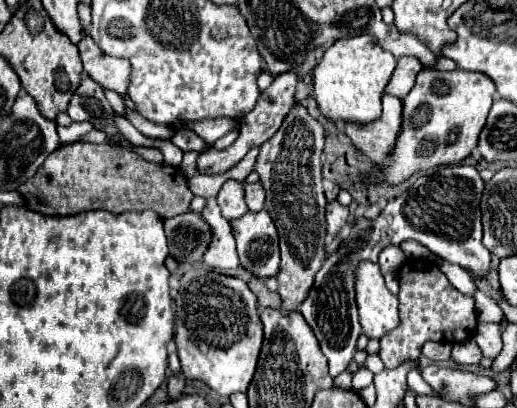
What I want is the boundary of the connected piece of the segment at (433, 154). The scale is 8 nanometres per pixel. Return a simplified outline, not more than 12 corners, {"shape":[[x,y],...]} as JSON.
{"shape":[[420,70],[362,184],[462,162],[494,104],[480,72]]}

